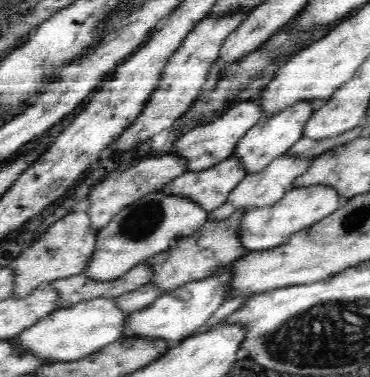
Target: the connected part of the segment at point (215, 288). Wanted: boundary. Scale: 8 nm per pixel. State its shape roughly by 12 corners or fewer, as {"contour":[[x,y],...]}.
{"contour":[[224,268],[127,315],[132,337],[189,338],[224,302]]}

